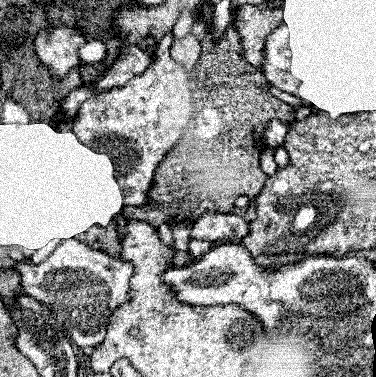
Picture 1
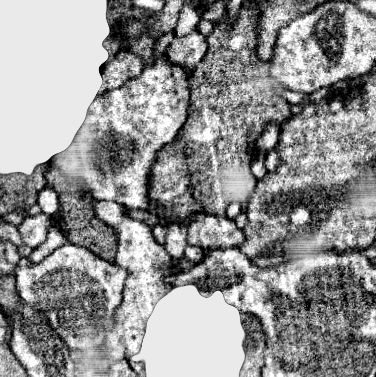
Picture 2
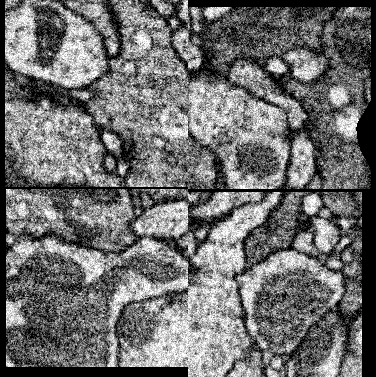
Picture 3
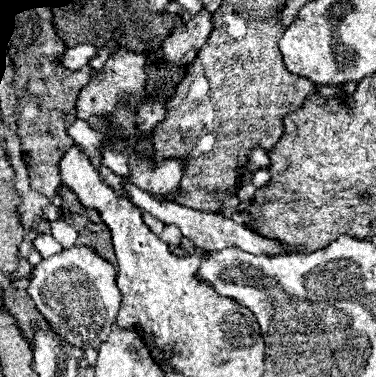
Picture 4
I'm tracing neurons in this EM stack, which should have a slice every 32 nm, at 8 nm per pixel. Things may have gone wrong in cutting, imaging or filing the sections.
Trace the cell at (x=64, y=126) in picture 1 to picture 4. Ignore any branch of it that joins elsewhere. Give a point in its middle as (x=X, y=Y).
(x=199, y=332)

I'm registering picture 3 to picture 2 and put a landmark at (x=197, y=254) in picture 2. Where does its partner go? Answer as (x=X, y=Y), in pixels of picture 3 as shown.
(x=183, y=243)

